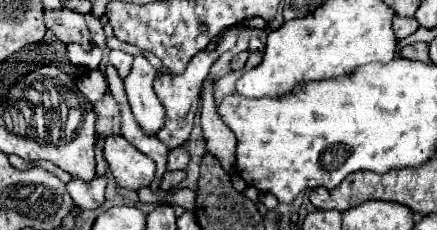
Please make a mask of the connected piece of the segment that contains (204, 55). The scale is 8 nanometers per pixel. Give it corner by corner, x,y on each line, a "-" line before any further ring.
238,26
229,27
220,45
212,52
208,50
198,52
198,54
190,60
190,64
188,64
188,68
184,70
184,74
164,74
164,72
162,72
162,74
156,76
156,80
154,80
154,92
156,92
156,96
160,98
160,102
162,102
164,110
166,110
166,122
164,122
164,126
158,130
156,136
158,136
158,140
160,140
162,144
166,144
170,150
176,148
176,146
182,146
182,144
188,140
190,130
192,130
192,122
194,122
194,116
196,116
196,110
198,110
198,106
200,106
200,88
202,88
202,82
204,82
204,78
208,76
212,62
235,46
240,33
241,30

